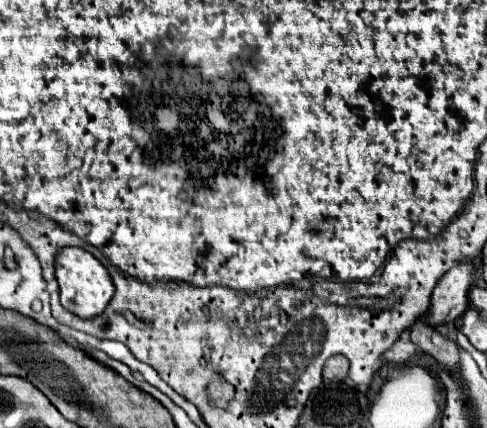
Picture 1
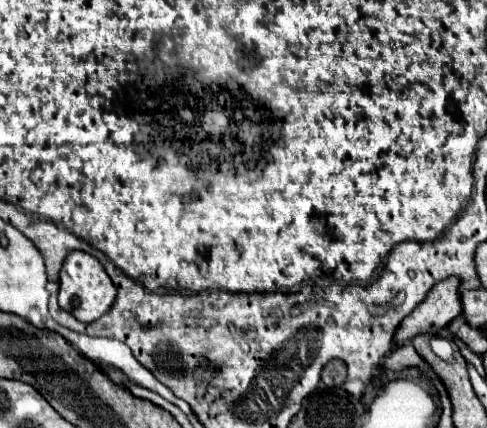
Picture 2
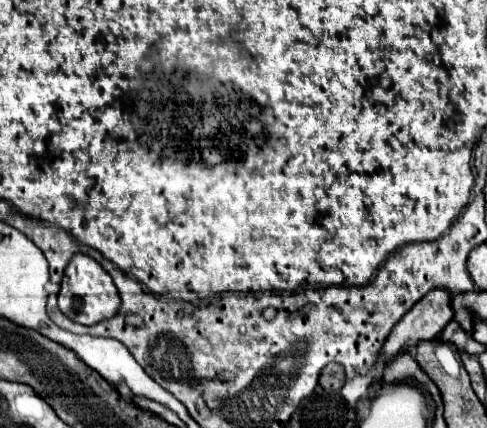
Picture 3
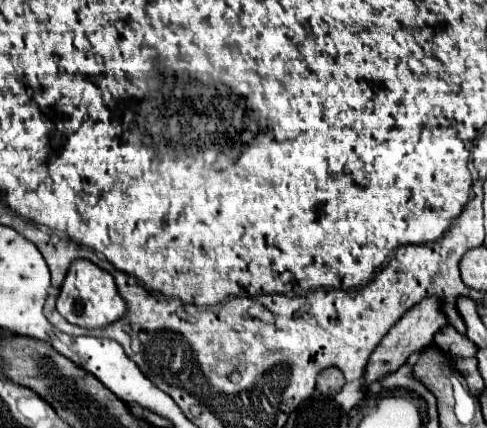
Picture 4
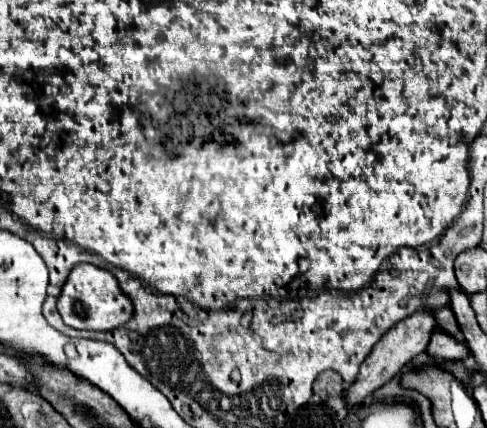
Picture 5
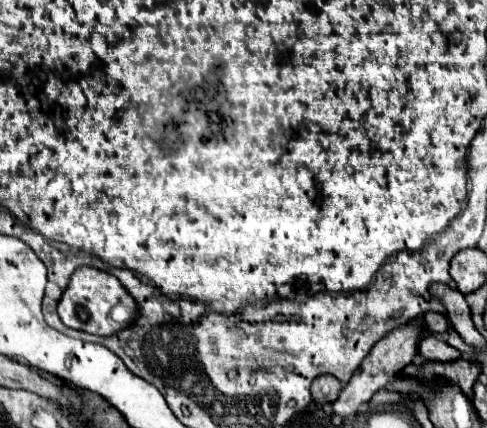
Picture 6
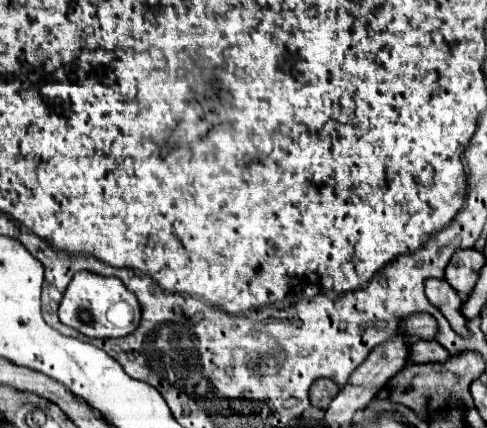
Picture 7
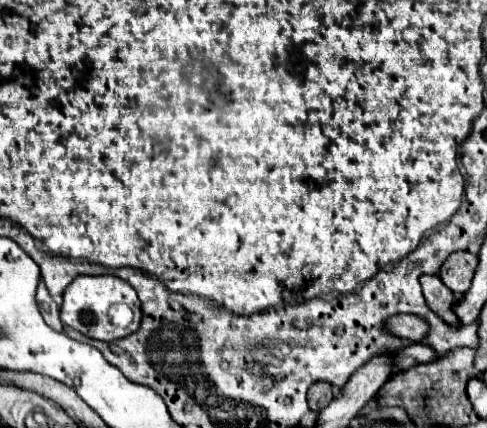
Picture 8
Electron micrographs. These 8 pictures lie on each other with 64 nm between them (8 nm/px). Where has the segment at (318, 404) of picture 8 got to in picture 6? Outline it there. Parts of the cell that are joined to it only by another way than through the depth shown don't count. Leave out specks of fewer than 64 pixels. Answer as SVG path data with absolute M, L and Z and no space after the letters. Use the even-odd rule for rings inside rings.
M328 374L318 376L318 378L312 382L312 388L310 388L312 400L314 400L316 404L334 402L336 396L340 394L340 390L342 390L342 384L340 384L334 376L328 376Z

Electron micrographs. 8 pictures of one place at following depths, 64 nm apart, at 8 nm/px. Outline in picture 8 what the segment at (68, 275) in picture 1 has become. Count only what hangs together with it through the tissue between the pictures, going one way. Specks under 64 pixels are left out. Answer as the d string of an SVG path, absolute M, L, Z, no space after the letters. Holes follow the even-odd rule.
M78 276L64 290L64 302L62 302L62 308L60 308L60 318L62 318L64 324L68 324L70 328L82 332L88 338L112 342L112 340L124 338L124 336L128 336L128 334L138 330L140 318L142 318L142 310L140 310L140 300L136 296L136 290L128 282L120 280L118 276ZM118 302L124 302L124 304L128 304L132 308L132 312L136 314L136 326L120 328L120 326L112 326L110 324L108 308L112 304L118 304Z

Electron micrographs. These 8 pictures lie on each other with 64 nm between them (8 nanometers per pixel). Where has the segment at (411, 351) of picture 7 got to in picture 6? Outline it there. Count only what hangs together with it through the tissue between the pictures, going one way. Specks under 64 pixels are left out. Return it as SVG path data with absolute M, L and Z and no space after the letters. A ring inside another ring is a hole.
M424 336L418 344L418 354L424 356L429 361L449 362L461 357L461 353L448 346L444 340L436 338L436 336Z

